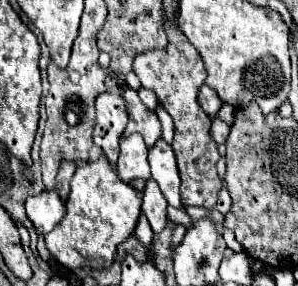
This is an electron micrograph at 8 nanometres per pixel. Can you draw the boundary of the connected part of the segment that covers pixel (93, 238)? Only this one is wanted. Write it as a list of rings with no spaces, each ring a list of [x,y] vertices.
[[[101,156],[95,162],[83,162],[77,166],[71,178],[71,194],[65,202],[65,218],[45,236],[45,244],[53,258],[69,270],[93,268],[101,270],[111,266],[117,246],[127,240],[141,214],[141,196],[135,188],[119,180],[115,168]]]

